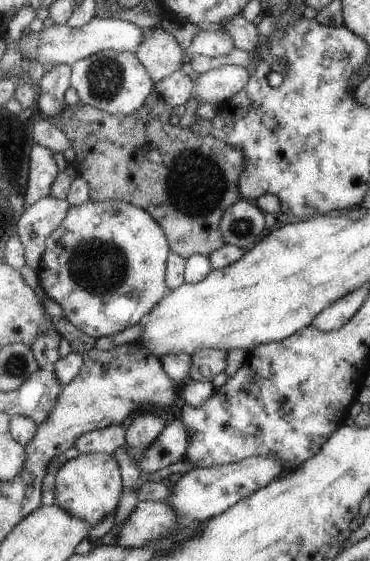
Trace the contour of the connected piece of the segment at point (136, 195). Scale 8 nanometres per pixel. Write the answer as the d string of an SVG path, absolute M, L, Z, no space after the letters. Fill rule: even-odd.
M154 88L144 107L131 116L114 116L80 103L77 107L68 109L65 116L56 116L52 121L73 144L77 154L74 164L79 169L80 176L90 186L91 200L124 200L126 204L140 206L150 212L167 233L171 251L180 254L186 260L197 253L208 257L223 244L222 236L218 232L218 222L222 212L240 199L239 176L246 166L247 157L238 146L225 144L210 134L204 137L196 136L190 127L170 124L170 111L162 92ZM150 148L159 149L162 163L154 164L152 160L148 160L146 152Z

